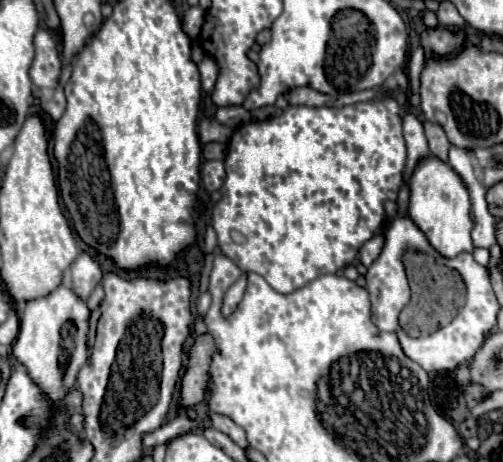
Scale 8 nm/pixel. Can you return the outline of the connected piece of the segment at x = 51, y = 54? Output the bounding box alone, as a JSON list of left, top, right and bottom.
[30,30,62,90]

